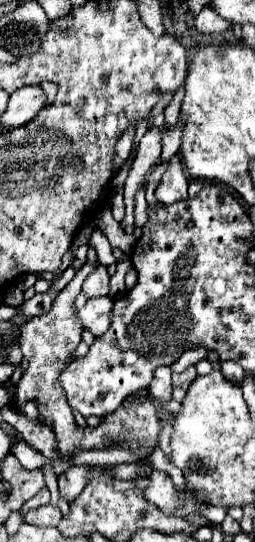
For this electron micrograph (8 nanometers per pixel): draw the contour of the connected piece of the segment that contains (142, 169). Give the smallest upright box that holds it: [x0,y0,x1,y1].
[121,126,161,228]

